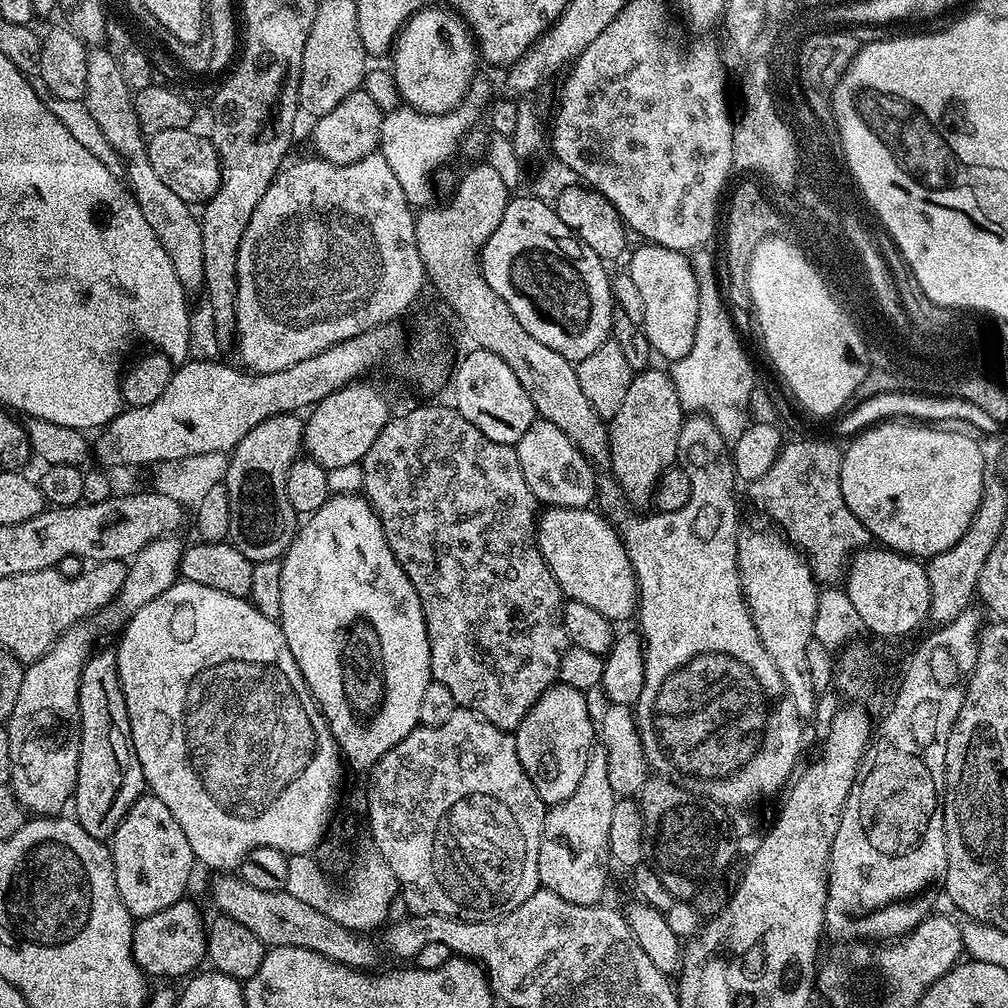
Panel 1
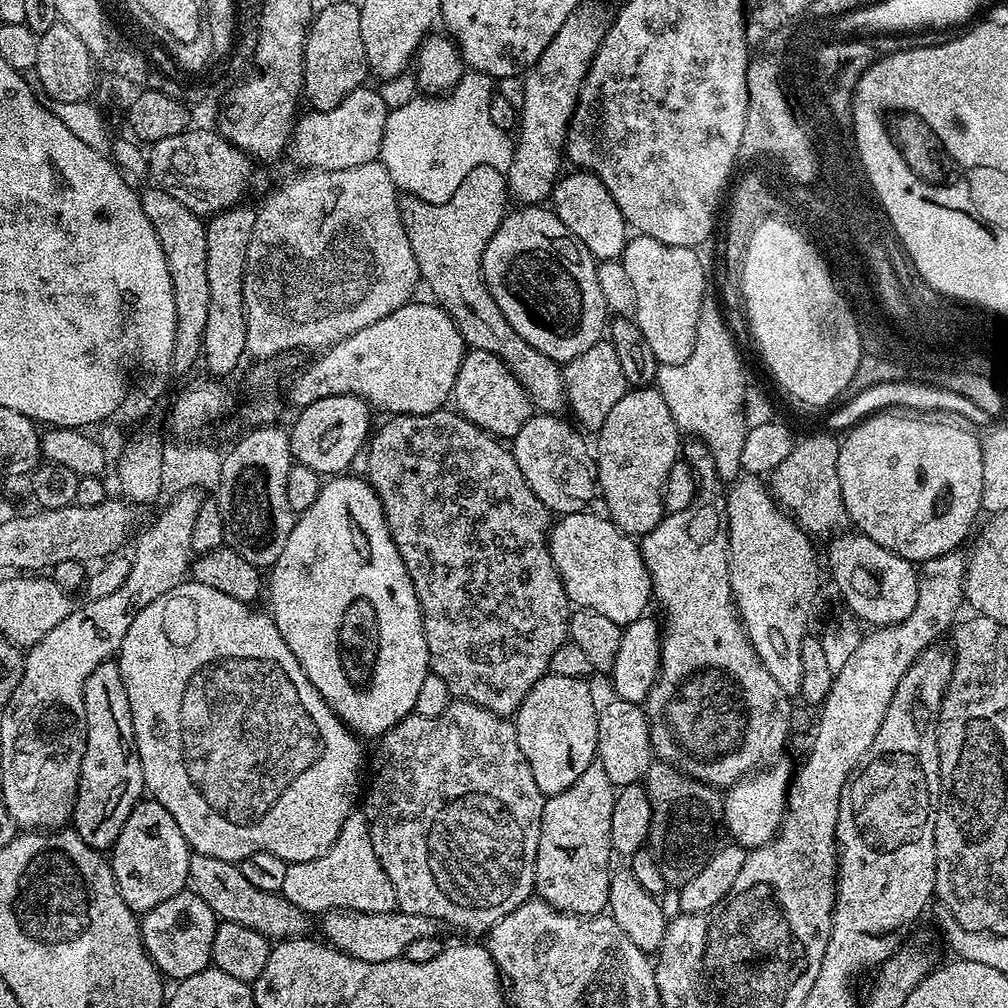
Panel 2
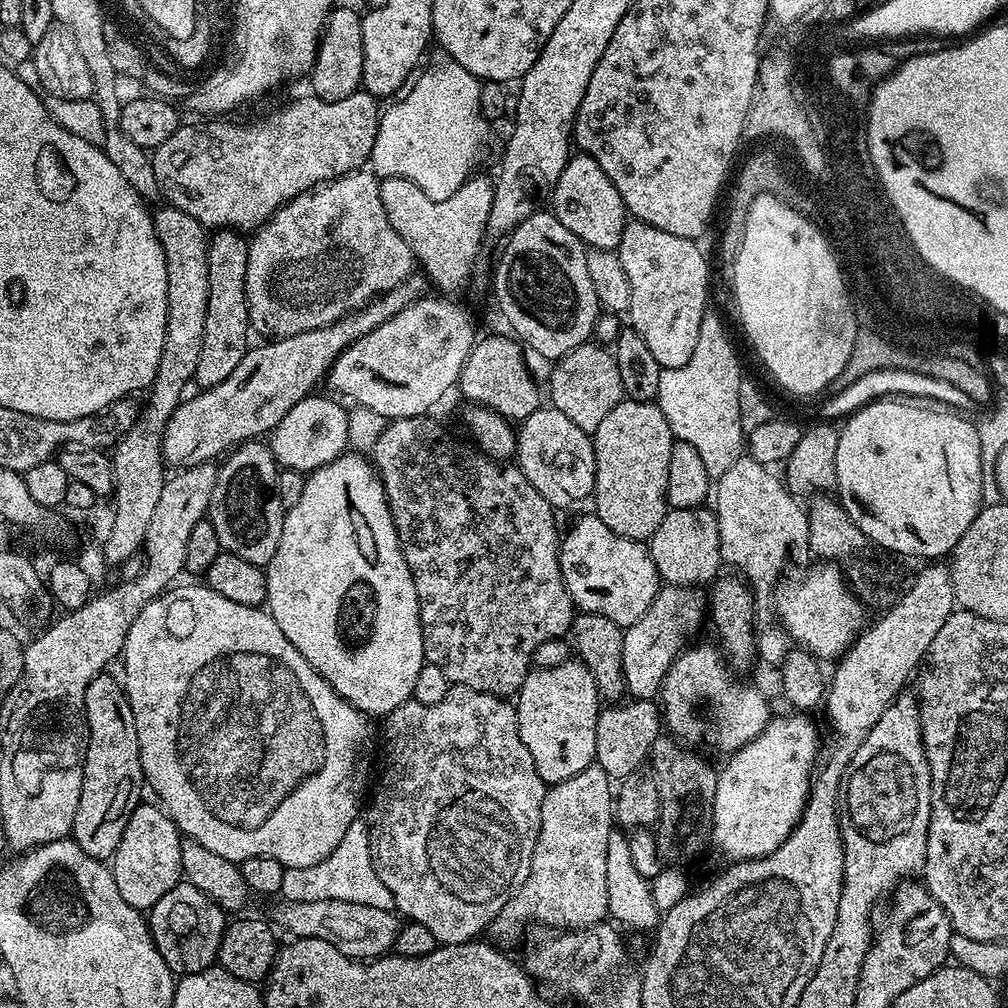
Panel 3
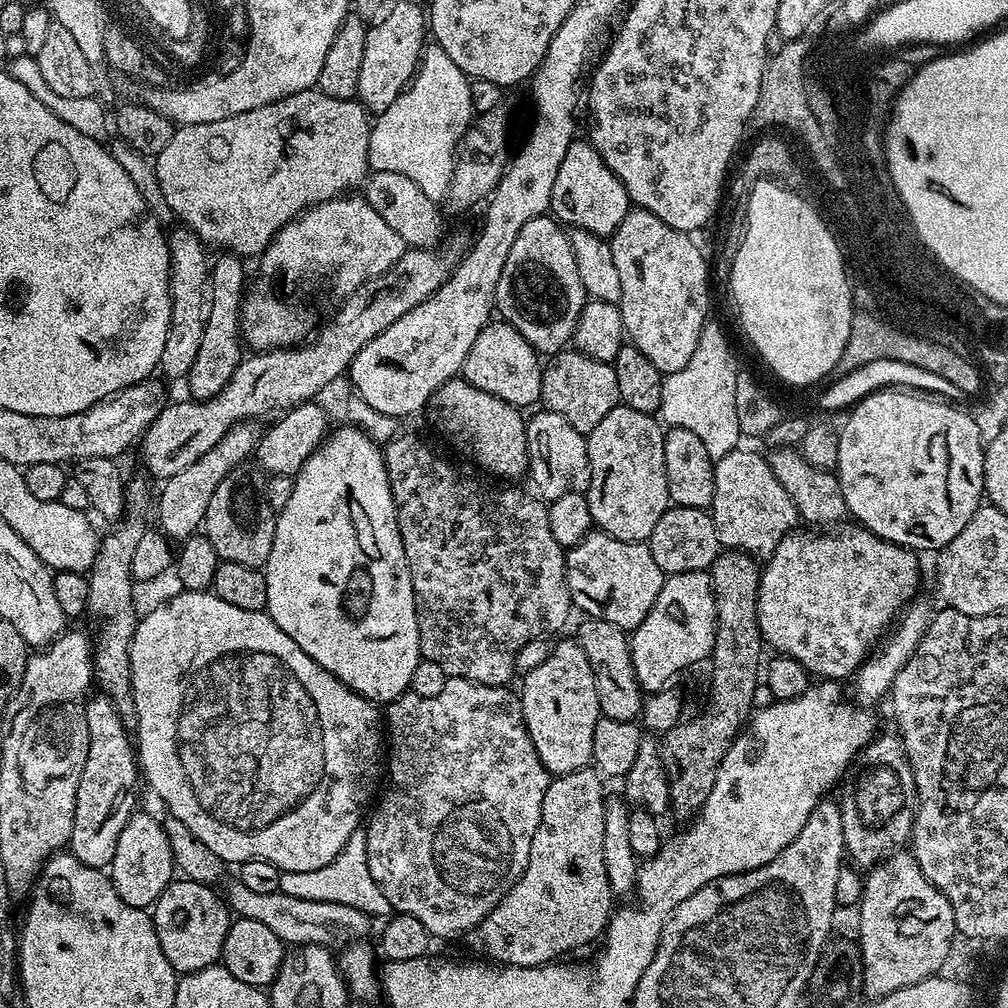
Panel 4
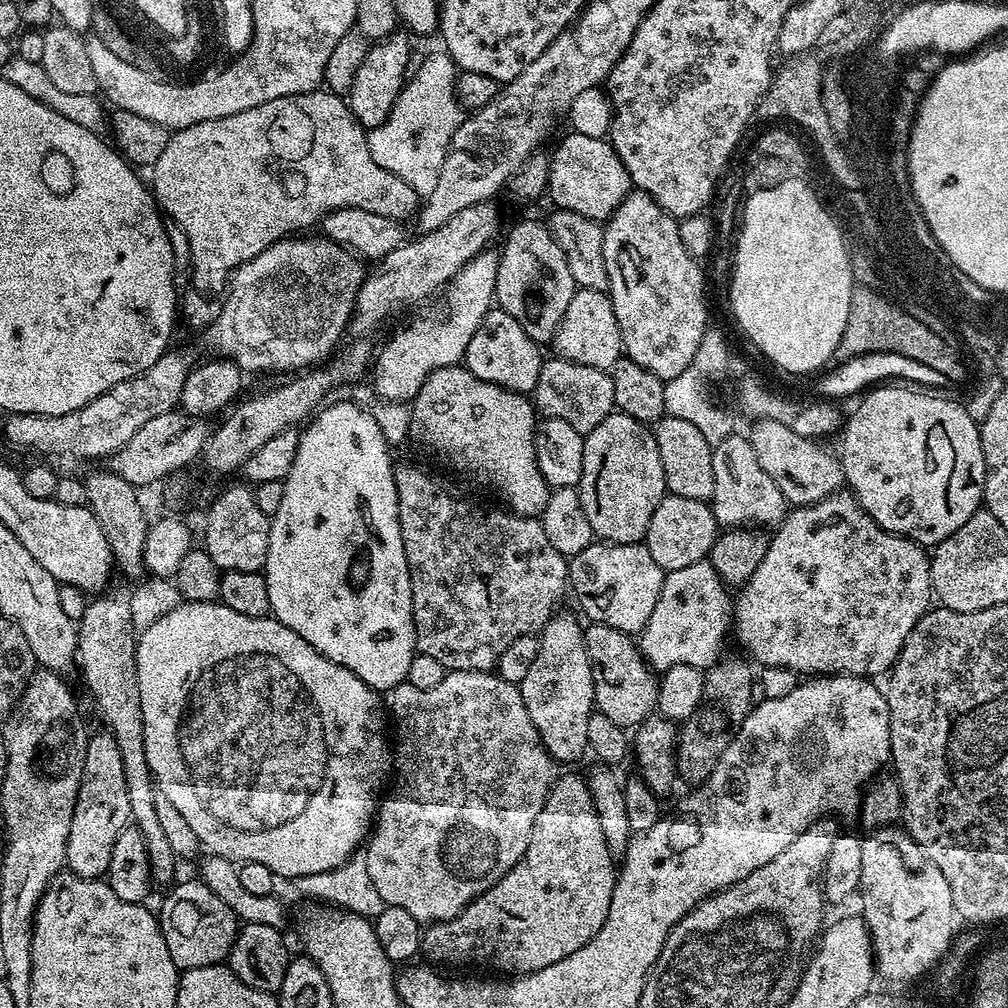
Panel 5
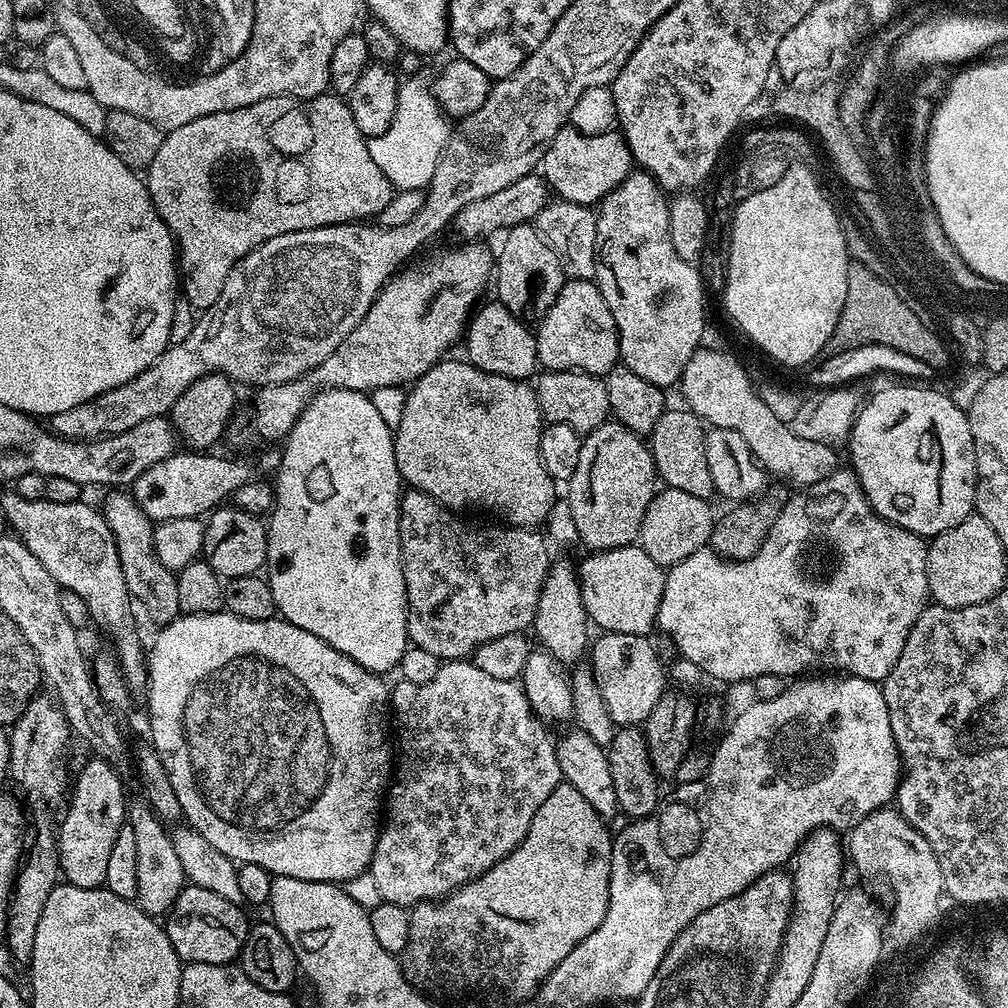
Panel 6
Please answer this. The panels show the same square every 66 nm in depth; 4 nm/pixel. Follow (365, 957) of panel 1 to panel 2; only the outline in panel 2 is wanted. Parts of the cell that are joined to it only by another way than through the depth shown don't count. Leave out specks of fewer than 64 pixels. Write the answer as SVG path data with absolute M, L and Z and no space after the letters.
M192 852L187 887L198 894L198 898L202 898L202 902L206 902L206 906L210 906L220 920L238 922L238 926L250 926L250 930L258 930L258 934L267 936L269 941L295 940L309 935L309 913L288 902L279 892L258 890L258 886L253 886L233 861Z

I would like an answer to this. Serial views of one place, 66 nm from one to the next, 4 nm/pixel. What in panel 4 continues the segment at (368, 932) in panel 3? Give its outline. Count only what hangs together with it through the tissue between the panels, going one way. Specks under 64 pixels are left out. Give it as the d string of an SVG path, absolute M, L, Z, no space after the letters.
M240 879L232 880L228 888L226 903L239 918L254 918L254 922L262 922L269 930L274 930L285 946L299 946L301 944L320 944L329 950L345 948L347 944L360 942L371 930L373 921L352 906L342 905L339 902L316 902L301 898L292 898L289 894L275 892L274 894L257 894L242 886Z

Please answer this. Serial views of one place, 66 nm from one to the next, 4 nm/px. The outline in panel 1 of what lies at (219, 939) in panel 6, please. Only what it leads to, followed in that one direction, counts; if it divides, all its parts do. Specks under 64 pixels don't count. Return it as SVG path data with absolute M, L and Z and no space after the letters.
M185 898L174 902L174 906L166 906L166 910L158 910L158 914L141 916L133 923L132 957L145 976L188 978L205 963L208 954L206 920L200 917L199 910L190 900Z

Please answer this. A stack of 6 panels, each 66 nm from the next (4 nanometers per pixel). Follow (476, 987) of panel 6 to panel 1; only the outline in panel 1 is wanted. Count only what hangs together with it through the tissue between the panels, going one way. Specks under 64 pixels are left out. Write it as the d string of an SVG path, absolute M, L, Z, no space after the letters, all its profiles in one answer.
M602 746L593 747L586 762L586 774L582 774L582 782L578 782L578 790L574 790L566 802L551 805L544 814L542 838L538 846L540 883L558 894L558 898L566 898L566 902L574 902L578 906L603 901L610 865L610 818L616 812L617 799L614 790L610 790L606 750Z

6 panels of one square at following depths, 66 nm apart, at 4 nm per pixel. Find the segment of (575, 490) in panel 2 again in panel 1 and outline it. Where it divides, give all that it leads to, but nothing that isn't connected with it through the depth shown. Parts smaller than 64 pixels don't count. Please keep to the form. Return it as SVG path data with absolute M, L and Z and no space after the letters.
M539 418L533 420L530 430L522 434L514 447L526 486L530 486L534 498L541 505L550 508L587 508L597 499L598 483L596 472L592 469L593 461L583 456L578 446L574 446L574 442L570 442L570 438L566 438L566 434L554 426L554 422Z

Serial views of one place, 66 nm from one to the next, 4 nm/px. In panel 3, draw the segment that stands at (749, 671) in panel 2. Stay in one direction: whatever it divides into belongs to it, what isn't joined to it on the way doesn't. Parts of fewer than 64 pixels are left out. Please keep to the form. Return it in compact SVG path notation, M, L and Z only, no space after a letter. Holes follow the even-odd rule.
M708 506L669 510L662 518L658 530L654 530L650 551L654 566L665 585L681 588L711 585L722 568L720 531L715 511ZM715 643L692 647L685 647L680 653L660 686L658 700L664 703L662 724L679 743L709 744L727 758L762 734L770 719L768 700L744 678L732 680L733 673Z

